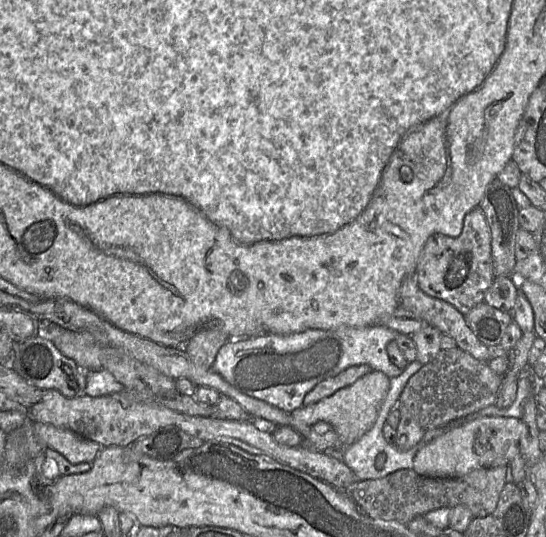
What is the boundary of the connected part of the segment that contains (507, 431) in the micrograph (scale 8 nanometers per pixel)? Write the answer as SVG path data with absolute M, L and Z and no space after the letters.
M482 417L455 427L435 438L414 457L413 469L422 476L433 478L461 477L477 468L508 466L520 453L522 421L507 417Z

